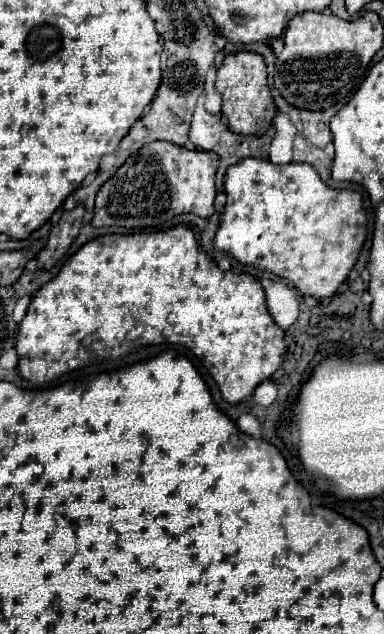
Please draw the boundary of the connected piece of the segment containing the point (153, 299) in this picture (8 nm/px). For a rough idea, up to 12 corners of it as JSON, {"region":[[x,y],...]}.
{"region":[[192,228],[110,234],[18,326],[42,384],[182,344],[238,404],[282,366],[250,274]]}

